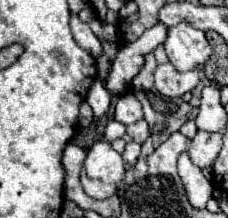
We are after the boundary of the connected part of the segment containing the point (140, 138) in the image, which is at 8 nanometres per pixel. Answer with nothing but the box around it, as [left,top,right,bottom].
[126,120,148,144]

